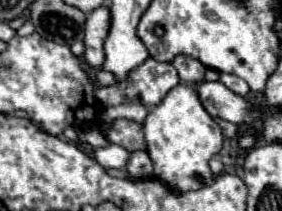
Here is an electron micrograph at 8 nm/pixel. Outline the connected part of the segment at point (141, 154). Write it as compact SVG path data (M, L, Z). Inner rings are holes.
M143 149L131 151L125 171L127 171L131 177L137 177L137 179L147 179L147 177L151 177L151 175L153 175L153 165L151 165L151 159L149 159L147 151L143 151Z

